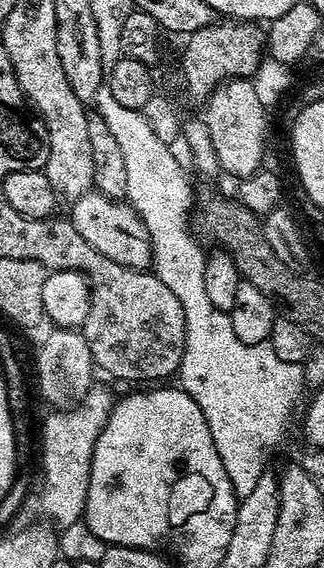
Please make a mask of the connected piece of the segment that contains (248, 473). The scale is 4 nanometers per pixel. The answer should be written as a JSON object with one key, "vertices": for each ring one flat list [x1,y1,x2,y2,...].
{"vertices":[[106,103,100,109,100,115,116,138,120,152,124,155,124,168,128,171,128,187,125,200,138,212,138,217,146,224,150,236,152,252,152,272,180,299,180,307,184,307,184,355,176,374,177,384,204,411,204,419,208,419,208,431,212,431,212,443,216,443,216,451,220,455,220,463,224,463,224,471,228,471,228,479,232,483,232,491,241,499,249,495,260,475,267,472,266,456,270,448,282,437,290,416,294,413,294,404,302,393,304,386,304,369,302,365,289,365,272,351,268,343,249,345,236,339,236,331,232,331,229,313,212,307,204,288,204,263,207,250,202,250,199,238,192,232,192,210,195,208,194,189,190,186,191,174,182,170,180,162,174,158,174,149,160,143,148,127,148,119,144,119,141,109,129,109,113,103]]}

